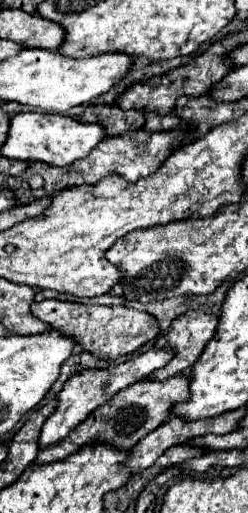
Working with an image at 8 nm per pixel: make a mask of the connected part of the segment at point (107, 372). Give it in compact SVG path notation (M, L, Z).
M149 349L125 363L119 365L109 365L105 369L83 369L81 373L75 373L73 377L67 379L67 383L63 385L63 389L57 393L57 407L55 411L49 415L49 419L45 421L43 429L41 429L41 437L39 437L39 449L47 449L55 443L59 443L61 439L65 439L77 425L81 425L97 407L105 405L117 391L137 383L139 379L149 377L155 369L165 367L169 363L169 357L173 355L171 349Z

